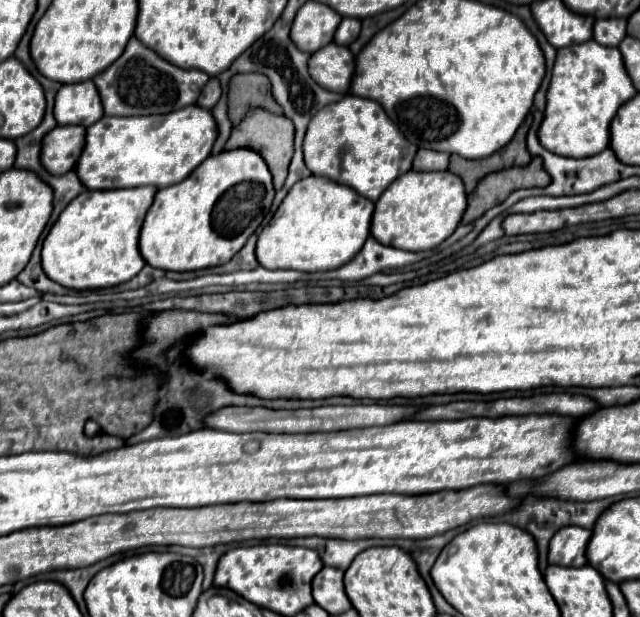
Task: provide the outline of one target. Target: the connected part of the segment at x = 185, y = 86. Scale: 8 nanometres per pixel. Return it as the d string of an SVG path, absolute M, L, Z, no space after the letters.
M132 37L124 53L92 81L102 97L104 115L154 115L154 113L172 113L176 109L194 105L202 87L208 83L208 75L198 69L180 69L148 47L144 47L136 37Z

